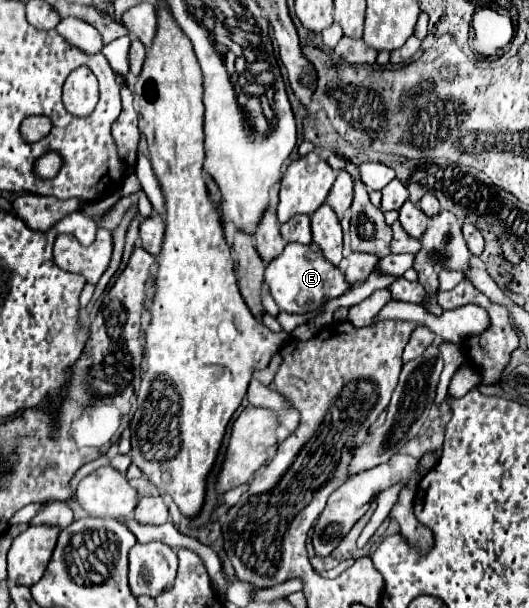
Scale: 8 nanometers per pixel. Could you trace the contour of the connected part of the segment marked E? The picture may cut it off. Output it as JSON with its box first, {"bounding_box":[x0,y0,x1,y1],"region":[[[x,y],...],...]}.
{"bounding_box":[265,243,347,313],"region":[[[287,243],[283,253],[267,265],[265,283],[269,285],[269,291],[275,303],[279,305],[279,309],[287,313],[315,311],[321,305],[325,305],[329,299],[339,297],[347,289],[345,275],[323,257],[321,249],[315,243],[309,245]]]}

